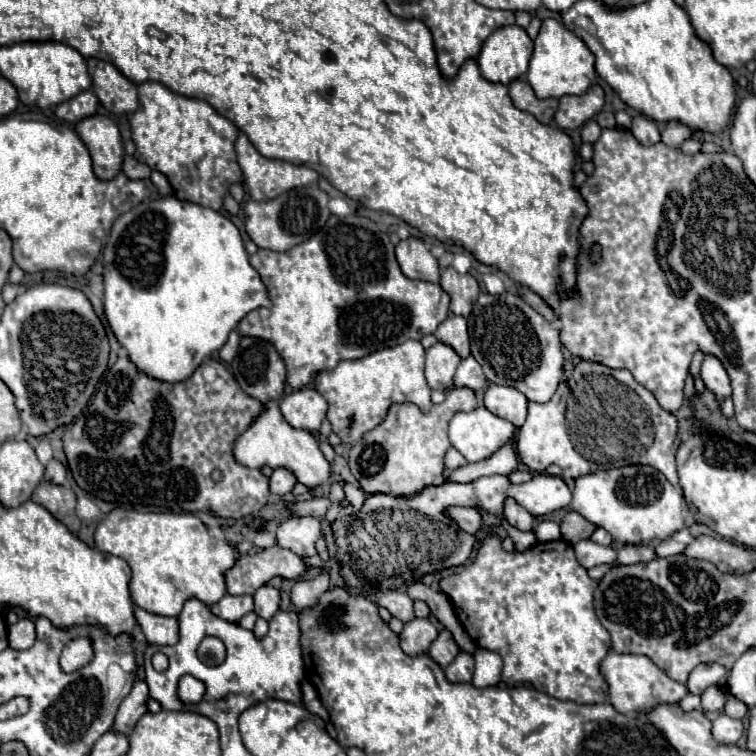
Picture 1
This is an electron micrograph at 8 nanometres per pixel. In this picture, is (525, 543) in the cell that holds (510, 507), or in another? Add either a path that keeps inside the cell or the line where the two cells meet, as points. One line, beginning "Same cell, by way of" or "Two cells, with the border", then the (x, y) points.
Two cells, with the border (502, 518), (507, 520), (507, 522), (511, 524), (511, 526), (517, 528), (517, 530), (523, 532), (535, 531)

